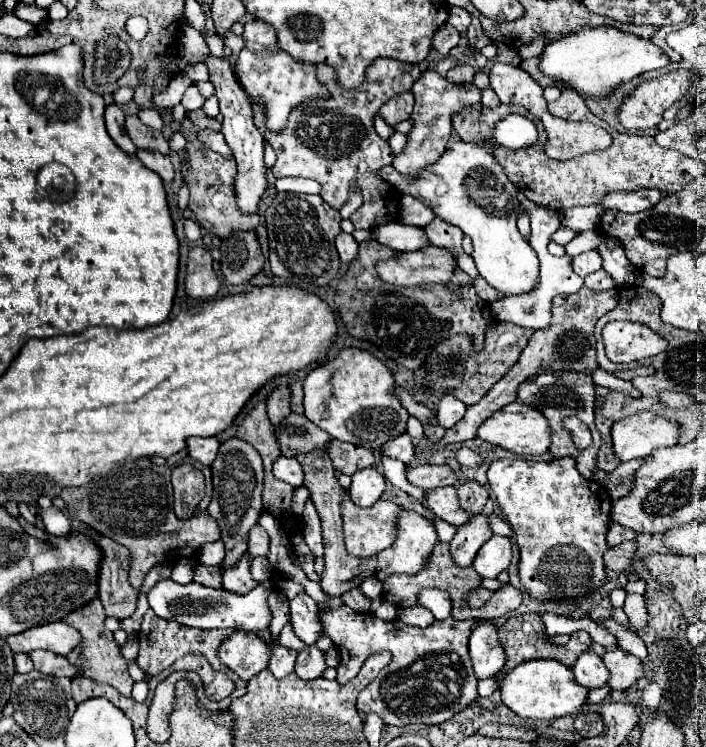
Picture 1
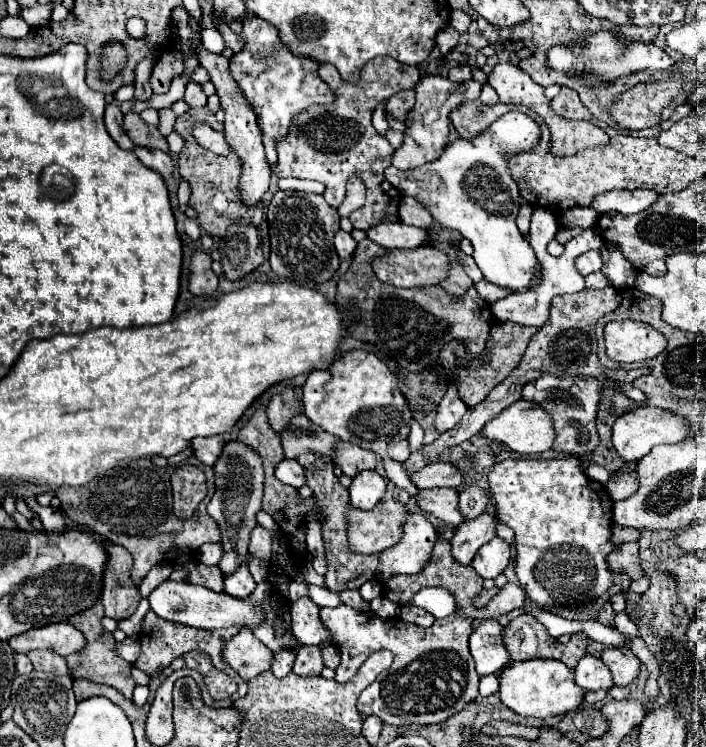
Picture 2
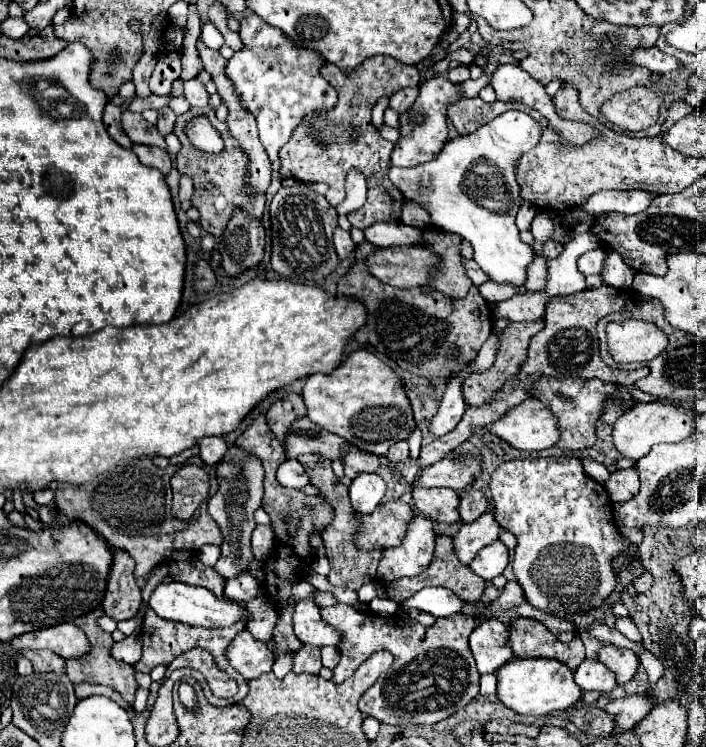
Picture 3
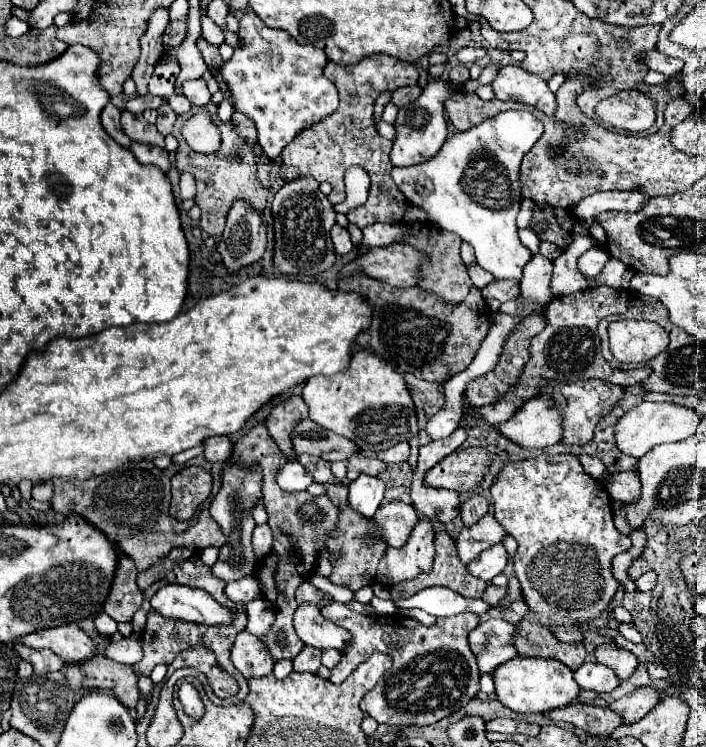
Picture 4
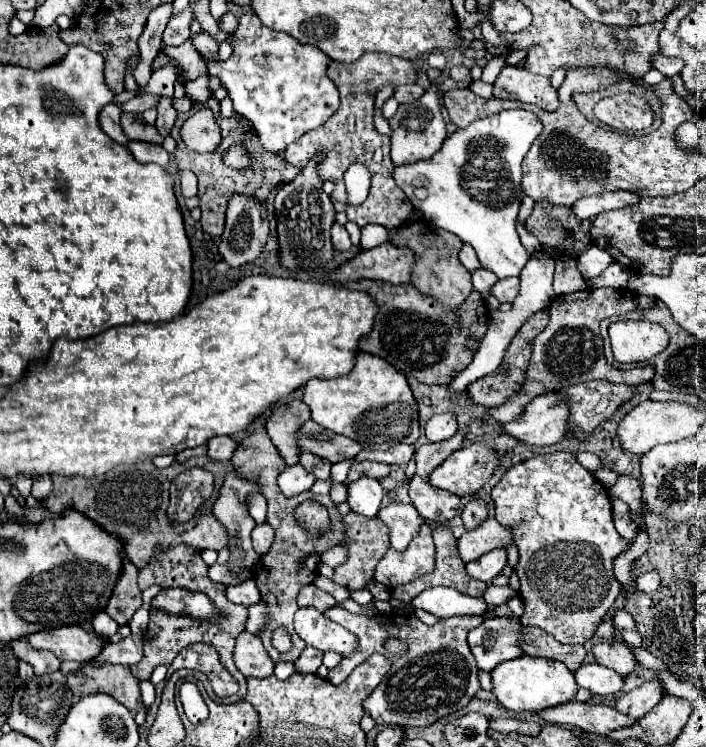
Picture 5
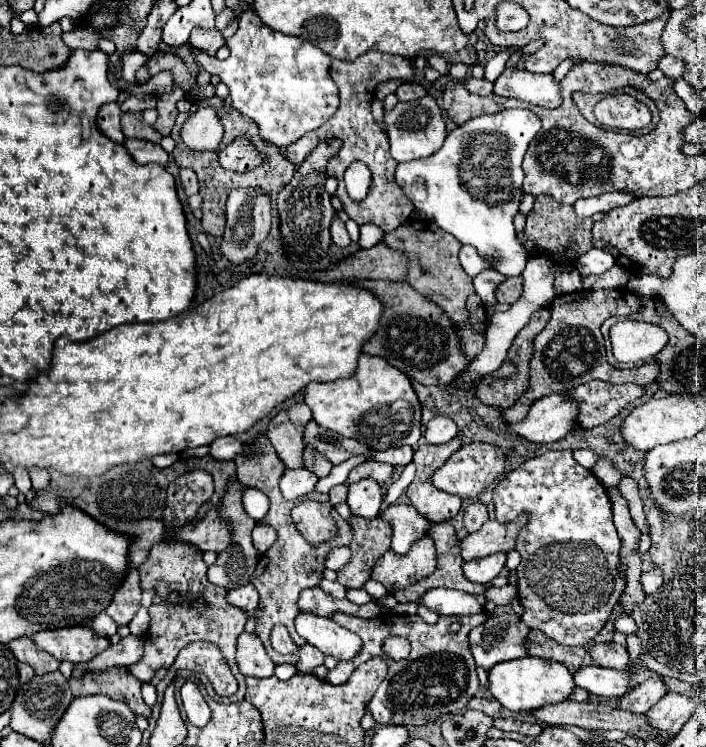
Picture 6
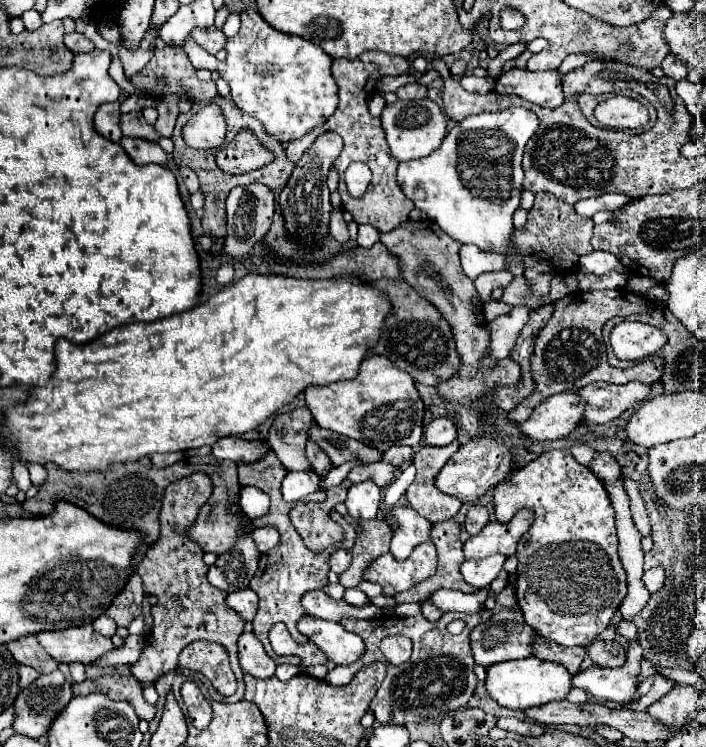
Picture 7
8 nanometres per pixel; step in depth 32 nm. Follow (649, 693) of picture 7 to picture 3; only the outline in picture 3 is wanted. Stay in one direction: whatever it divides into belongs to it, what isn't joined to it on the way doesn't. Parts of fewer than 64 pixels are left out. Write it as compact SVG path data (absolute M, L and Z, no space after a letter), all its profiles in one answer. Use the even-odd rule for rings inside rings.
M634 694L608 702L606 712L612 712L616 716L616 728L630 730L652 710L652 706L654 706L654 698L650 694Z

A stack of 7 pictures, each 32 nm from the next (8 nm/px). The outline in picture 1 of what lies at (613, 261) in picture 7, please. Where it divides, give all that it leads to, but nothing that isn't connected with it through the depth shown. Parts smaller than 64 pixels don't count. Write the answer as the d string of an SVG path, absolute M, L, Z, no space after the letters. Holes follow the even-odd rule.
M590 250L590 252L584 252L584 254L576 256L572 260L572 266L574 266L576 274L580 274L582 278L586 278L588 274L592 274L592 272L596 272L596 270L602 268L602 258L600 258L600 254L596 250Z

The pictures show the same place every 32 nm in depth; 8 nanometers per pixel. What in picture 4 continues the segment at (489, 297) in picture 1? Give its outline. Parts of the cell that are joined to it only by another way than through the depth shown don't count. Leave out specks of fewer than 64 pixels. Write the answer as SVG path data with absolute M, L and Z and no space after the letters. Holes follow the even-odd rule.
M500 280L500 282L492 282L482 290L484 298L496 298L500 302L508 302L512 298L516 298L520 292L518 282L516 280Z

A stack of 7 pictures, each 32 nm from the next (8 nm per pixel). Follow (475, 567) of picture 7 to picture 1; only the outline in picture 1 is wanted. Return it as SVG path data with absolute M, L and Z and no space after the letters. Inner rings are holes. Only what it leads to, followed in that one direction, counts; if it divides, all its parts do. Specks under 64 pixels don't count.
M492 536L488 544L484 544L476 554L476 560L472 566L482 578L496 578L500 572L508 568L510 558L512 558L510 538Z

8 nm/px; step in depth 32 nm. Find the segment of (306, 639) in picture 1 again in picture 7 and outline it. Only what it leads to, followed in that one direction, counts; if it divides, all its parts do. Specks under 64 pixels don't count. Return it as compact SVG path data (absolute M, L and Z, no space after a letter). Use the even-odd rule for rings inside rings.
M304 616L304 620L300 620L300 630L314 644L318 644L320 650L338 666L340 664L348 666L348 664L360 660L364 654L362 638L356 636L354 632L344 630L336 622L320 620L314 616Z

